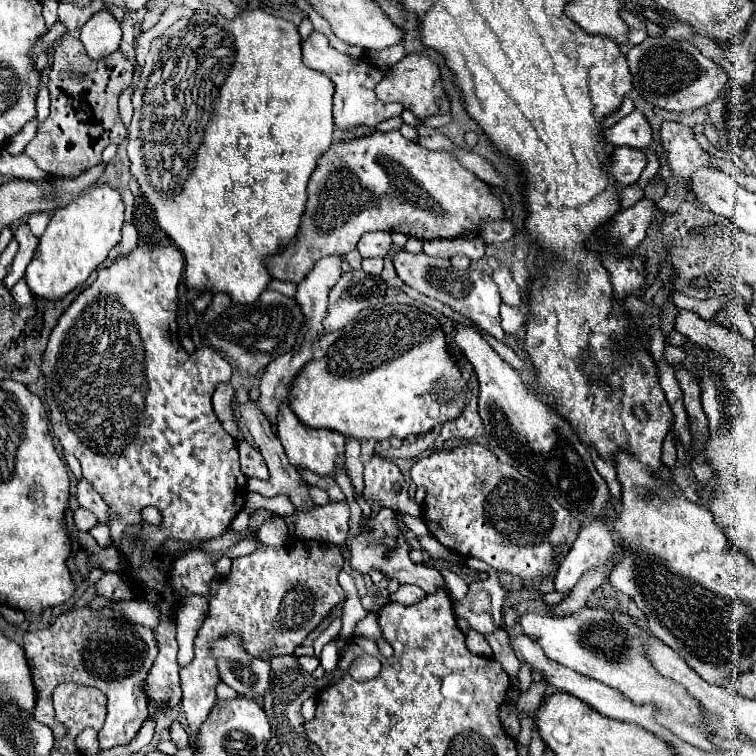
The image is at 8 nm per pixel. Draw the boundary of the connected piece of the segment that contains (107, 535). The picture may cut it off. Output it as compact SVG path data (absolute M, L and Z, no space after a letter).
M97 525L97 527L93 527L91 531L89 531L93 537L95 537L95 541L101 545L101 547L109 547L109 545L113 545L113 537L111 537L111 529L109 529L109 525Z

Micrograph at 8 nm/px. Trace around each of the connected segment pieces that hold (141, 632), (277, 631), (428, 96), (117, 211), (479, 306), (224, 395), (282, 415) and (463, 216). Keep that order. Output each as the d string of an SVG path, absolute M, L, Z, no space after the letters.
M79 607L65 615L59 615L49 629L33 633L27 631L23 635L23 641L25 641L23 649L29 661L37 693L35 719L39 723L45 723L52 730L55 738L65 736L67 728L55 719L51 695L59 683L68 680L83 685L95 685L109 699L107 719L97 737L101 749L127 745L137 737L141 723L149 715L147 711L149 697L145 695L143 685L155 657L159 655L151 627L137 625L125 619L121 613L113 611L111 607L101 607L101 609Z
M293 537L287 541L287 545L277 545L277 547L259 545L251 555L233 559L231 573L227 577L219 579L217 593L209 601L207 619L195 639L195 659L179 671L181 689L183 689L183 709L185 709L187 721L191 725L191 737L197 735L203 719L207 719L211 707L215 705L215 701L217 701L215 685L221 681L217 667L215 667L215 659L209 653L209 643L213 639L221 637L223 633L239 631L245 639L247 653L251 653L255 657L273 657L273 655L293 653L295 647L301 645L301 641L331 613L331 609L337 603L343 603L347 599L347 593L341 589L341 585L337 581L337 575L345 563L343 551L345 551L345 545Z
M405 55L399 63L391 67L391 73L387 73L375 87L375 93L381 101L391 103L397 101L405 109L413 111L417 117L429 117L437 113L449 113L449 99L443 91L439 67L425 55Z
M97 185L73 197L65 207L53 211L45 233L39 239L33 261L27 267L27 285L31 293L45 299L61 299L77 285L85 283L93 269L97 269L107 253L121 241L123 227L123 199L111 185Z
M425 251L397 253L393 263L395 263L397 275L401 277L403 283L407 283L409 287L417 289L419 293L423 293L427 297L433 297L433 299L449 305L455 311L461 311L465 317L475 321L481 329L489 331L495 339L499 339L499 341L505 339L505 333L503 333L501 321L499 321L501 295L499 295L499 289L493 283L493 279L485 277L483 273L479 273L475 269L451 269L447 257L431 257Z
M219 383L215 393L213 393L213 409L219 417L219 421L223 423L223 429L237 437L239 433L239 427L237 427L237 421L235 421L235 415L233 415L233 397L235 397L235 391L229 383Z
M283 401L281 409L279 409L279 415L277 415L277 421L279 421L279 433L277 437L281 439L283 447L285 447L285 453L289 457L289 461L293 465L301 465L301 467L307 467L319 475L329 475L333 477L335 475L335 469L339 463L345 461L345 455L343 455L343 445L345 445L345 437L339 433L339 431L331 431L331 429L313 429L313 427L307 427L299 421L299 417L293 413L293 409L289 407L287 401Z
M373 131L367 137L333 141L331 147L319 157L319 163L311 173L307 195L309 199L301 217L299 231L291 239L291 247L287 245L281 253L271 255L265 261L271 277L279 281L303 281L307 271L311 271L311 267L323 259L323 255L347 255L355 249L363 233L397 231L403 235L413 235L417 239L455 239L461 233L479 231L483 219L503 217L501 201L491 195L479 177L461 167L453 155L445 151L429 151L413 141L407 141L399 131Z

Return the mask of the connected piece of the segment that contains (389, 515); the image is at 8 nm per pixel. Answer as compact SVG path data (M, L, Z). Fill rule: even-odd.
M385 507L375 517L371 517L369 521L365 521L365 531L351 541L349 559L351 559L351 567L355 571L361 571L361 573L369 573L373 567L377 567L377 569L383 569L385 577L389 577L389 579L393 577L399 583L417 585L425 593L435 593L439 589L447 591L445 579L443 579L443 575L437 569L427 567L427 565L415 565L409 559L409 543L407 543L403 531L399 527L397 515L395 515L395 511L385 509ZM367 529L371 529L371 531L367 531Z

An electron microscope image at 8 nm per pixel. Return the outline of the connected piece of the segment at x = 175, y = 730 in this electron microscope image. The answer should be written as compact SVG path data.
M173 721L173 725L171 725L169 733L171 733L171 739L173 739L173 743L175 743L175 745L179 745L179 747L185 747L185 743L189 741L189 737L187 737L187 731L185 731L185 727L183 727L179 721Z

